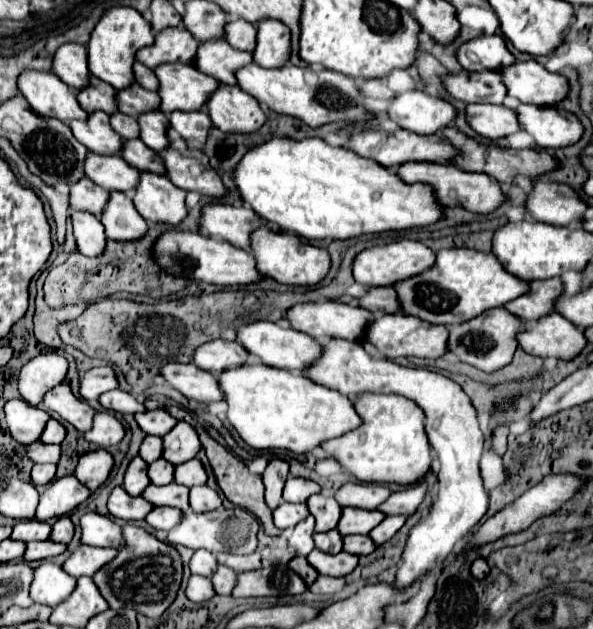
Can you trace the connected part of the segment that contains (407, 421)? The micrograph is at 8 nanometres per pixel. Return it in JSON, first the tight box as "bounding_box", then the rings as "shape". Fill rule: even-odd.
{"bounding_box":[320,392,432,484],"shape":[[[364,392],[354,400],[354,408],[358,416],[362,418],[362,426],[356,430],[350,430],[350,434],[342,434],[340,438],[332,438],[328,442],[322,442],[320,448],[328,454],[332,454],[342,468],[346,468],[354,478],[360,482],[378,482],[378,484],[414,484],[418,478],[422,478],[430,466],[432,466],[432,456],[430,456],[430,444],[424,432],[424,412],[420,406],[410,402],[404,396],[396,394],[372,394]]]}

